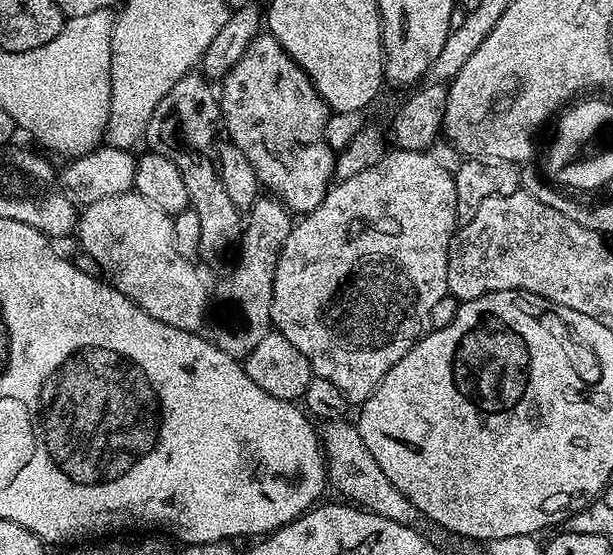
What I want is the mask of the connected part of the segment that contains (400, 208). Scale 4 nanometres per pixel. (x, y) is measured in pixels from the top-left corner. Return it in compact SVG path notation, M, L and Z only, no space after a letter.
M392 149L389 155L388 152L381 154L380 160L370 165L370 169L362 169L362 173L354 173L354 177L333 182L319 205L313 211L301 214L293 222L290 237L286 237L282 245L274 273L274 289L270 301L273 328L282 337L286 337L286 341L290 341L290 345L294 345L294 349L298 349L302 357L306 357L306 361L310 361L313 376L326 378L336 385L349 404L365 403L370 393L374 393L374 389L382 381L382 377L386 377L388 370L398 361L402 361L408 350L425 335L429 326L430 309L434 309L437 301L442 301L442 297L448 294L448 250L457 230L455 174L451 170L447 171L428 151Z

